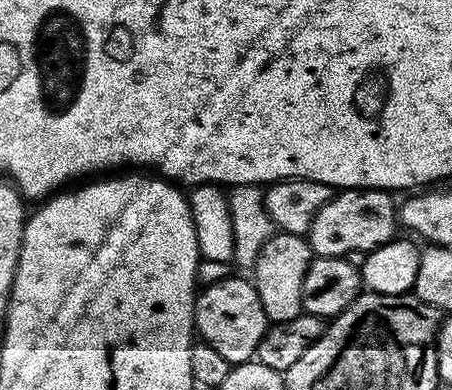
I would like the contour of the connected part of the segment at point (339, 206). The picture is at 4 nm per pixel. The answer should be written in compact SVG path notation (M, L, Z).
M350 187L337 190L332 199L326 201L326 205L322 205L322 209L318 209L308 230L306 238L313 256L343 259L355 256L355 251L360 251L359 253L376 251L393 242L397 238L396 231L398 232L398 203L397 200L392 199L395 198L389 192L379 191L373 187Z

